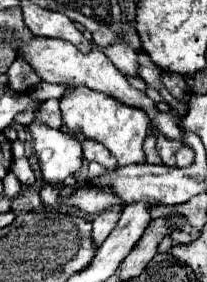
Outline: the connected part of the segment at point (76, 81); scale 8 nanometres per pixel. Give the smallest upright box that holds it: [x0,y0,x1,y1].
[19,38,185,142]

